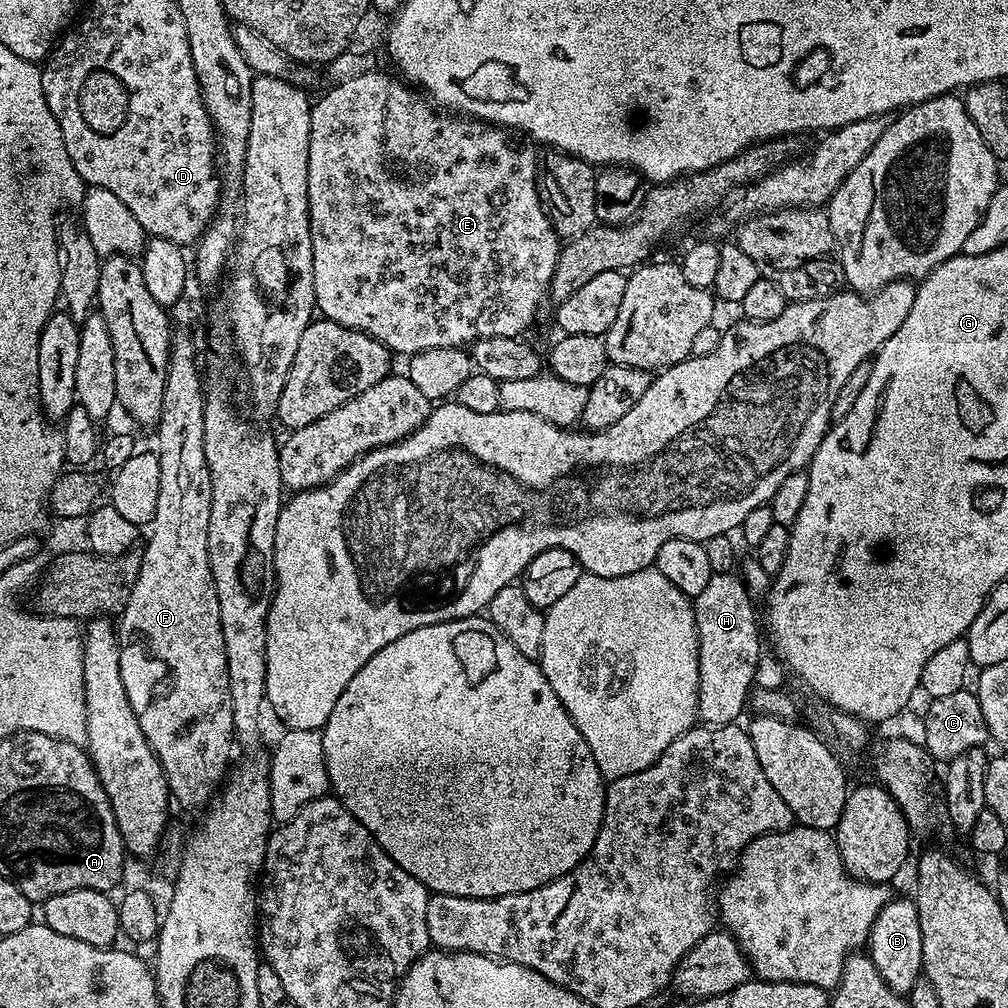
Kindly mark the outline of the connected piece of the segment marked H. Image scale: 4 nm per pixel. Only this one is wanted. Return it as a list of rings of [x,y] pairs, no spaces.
[[[717,571],[712,575],[710,582],[706,582],[706,587],[702,589],[702,594],[695,596],[692,606],[698,634],[698,716],[708,726],[734,724],[741,719],[739,716],[743,714],[744,706],[746,710],[750,693],[757,683],[756,667],[760,664],[762,628],[756,625],[756,608],[752,605],[754,596],[743,579],[735,571],[732,572]]]

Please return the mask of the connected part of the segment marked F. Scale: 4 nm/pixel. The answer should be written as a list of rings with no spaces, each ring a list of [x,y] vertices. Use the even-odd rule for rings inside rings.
[[[191,298],[179,300],[170,309],[172,345],[154,445],[162,470],[162,478],[158,478],[158,510],[154,510],[152,533],[144,548],[142,544],[136,585],[118,616],[119,627],[139,637],[148,652],[165,664],[172,680],[168,693],[157,695],[139,717],[142,734],[146,734],[146,742],[150,742],[168,779],[171,799],[184,808],[200,808],[217,795],[234,749],[230,674],[226,670],[222,618],[208,557],[212,483],[204,449],[206,384],[200,381],[196,340],[192,337],[192,327],[199,316],[200,308]]]

